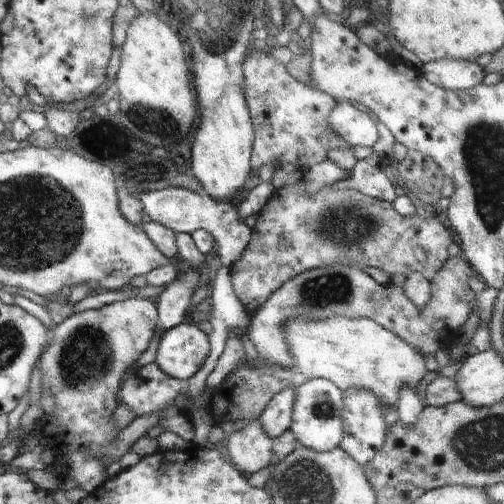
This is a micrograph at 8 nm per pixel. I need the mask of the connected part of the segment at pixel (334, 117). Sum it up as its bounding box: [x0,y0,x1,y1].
[329,101,379,148]

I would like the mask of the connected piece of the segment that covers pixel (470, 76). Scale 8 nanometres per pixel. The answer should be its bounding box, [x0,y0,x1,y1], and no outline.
[421,59,486,90]

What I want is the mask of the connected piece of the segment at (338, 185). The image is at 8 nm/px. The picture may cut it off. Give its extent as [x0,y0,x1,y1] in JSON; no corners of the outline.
[333,154,397,203]

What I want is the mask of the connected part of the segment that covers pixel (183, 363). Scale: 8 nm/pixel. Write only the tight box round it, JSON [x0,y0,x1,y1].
[155,323,208,381]

